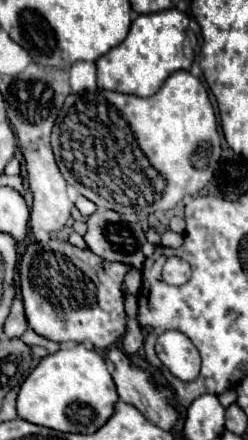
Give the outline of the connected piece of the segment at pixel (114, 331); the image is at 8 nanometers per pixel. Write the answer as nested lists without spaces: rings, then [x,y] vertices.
[[[52,238],[44,246],[40,242],[28,244],[18,268],[28,326],[58,344],[86,340],[96,348],[116,344],[128,326],[122,282],[130,270],[130,264],[100,260],[92,252],[80,250],[66,240]]]

